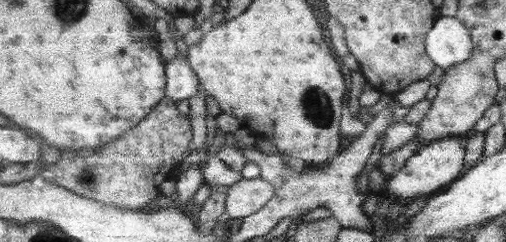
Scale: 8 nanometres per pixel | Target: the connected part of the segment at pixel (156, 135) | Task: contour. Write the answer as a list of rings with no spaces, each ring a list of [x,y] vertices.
[[[168,96],[136,129],[88,157],[65,158],[48,164],[43,176],[81,196],[95,198],[109,206],[131,210],[151,209],[162,195],[161,184],[175,178],[175,166],[191,152],[195,140],[193,134],[191,118],[185,116],[179,110],[177,101]]]

